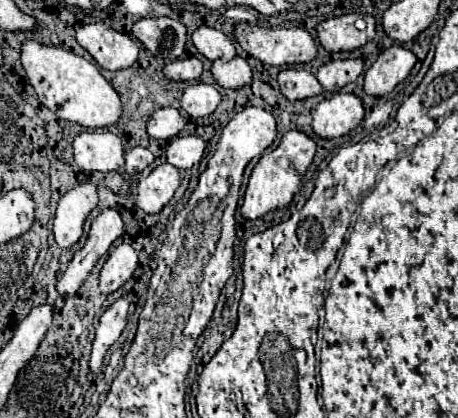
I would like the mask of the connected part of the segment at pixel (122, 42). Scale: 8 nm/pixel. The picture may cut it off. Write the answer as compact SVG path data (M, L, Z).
M103 22L87 24L77 30L77 42L97 60L97 64L105 70L121 70L129 68L137 62L139 48L127 36L121 34Z

